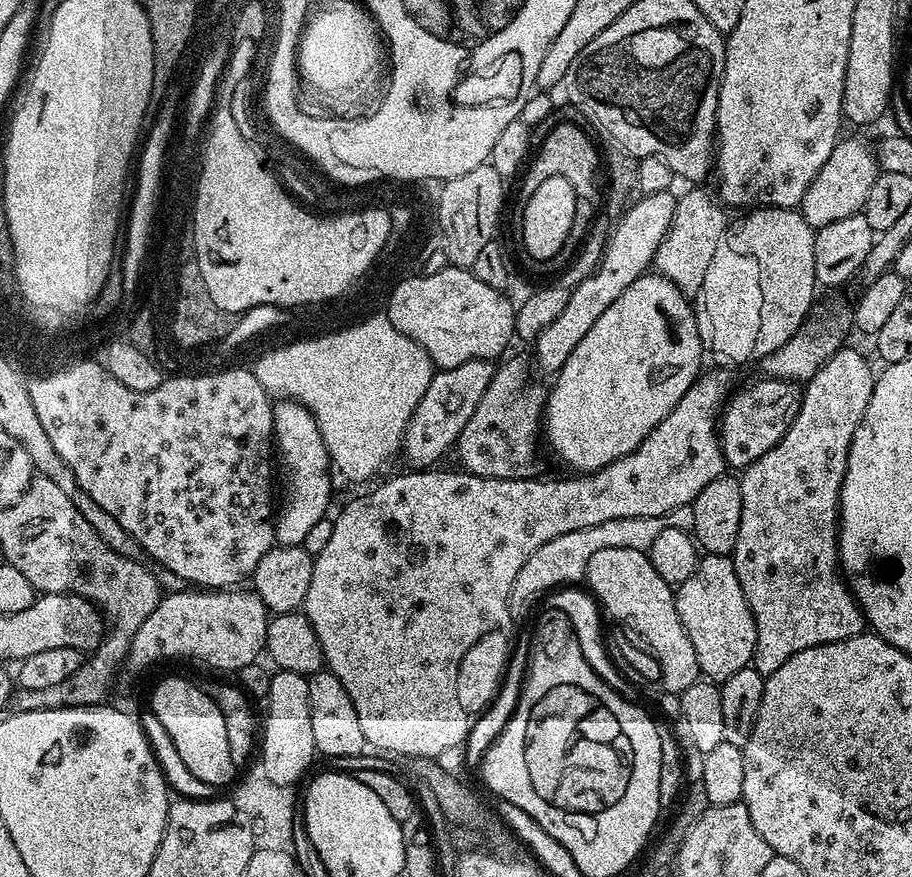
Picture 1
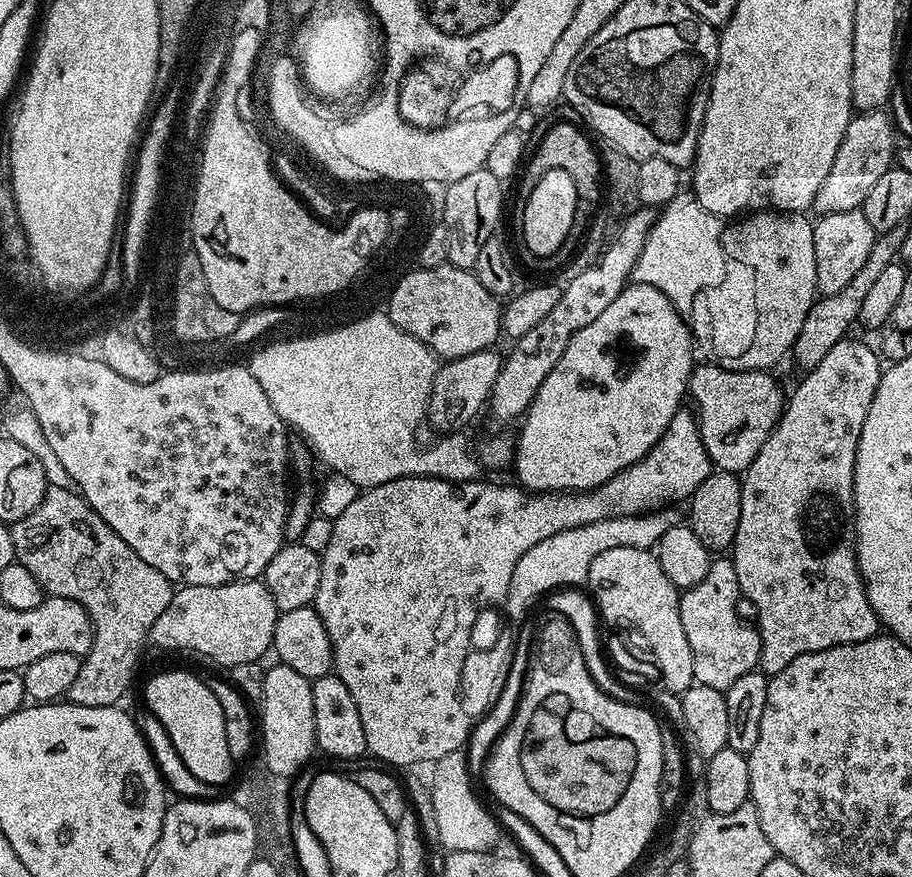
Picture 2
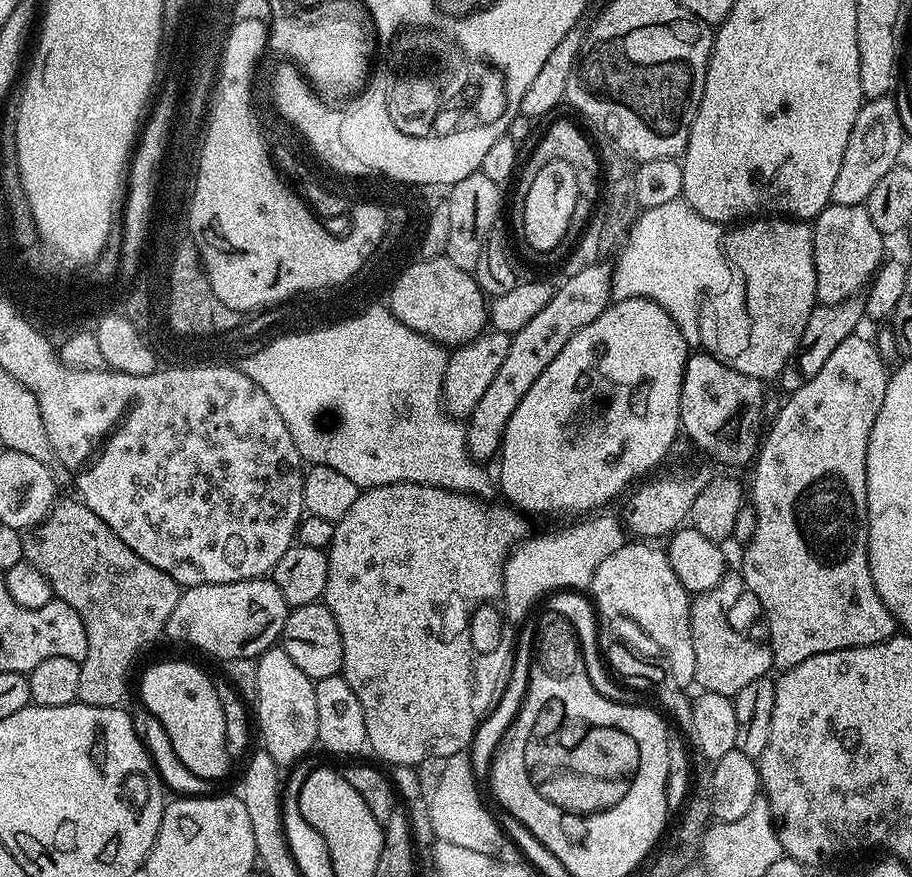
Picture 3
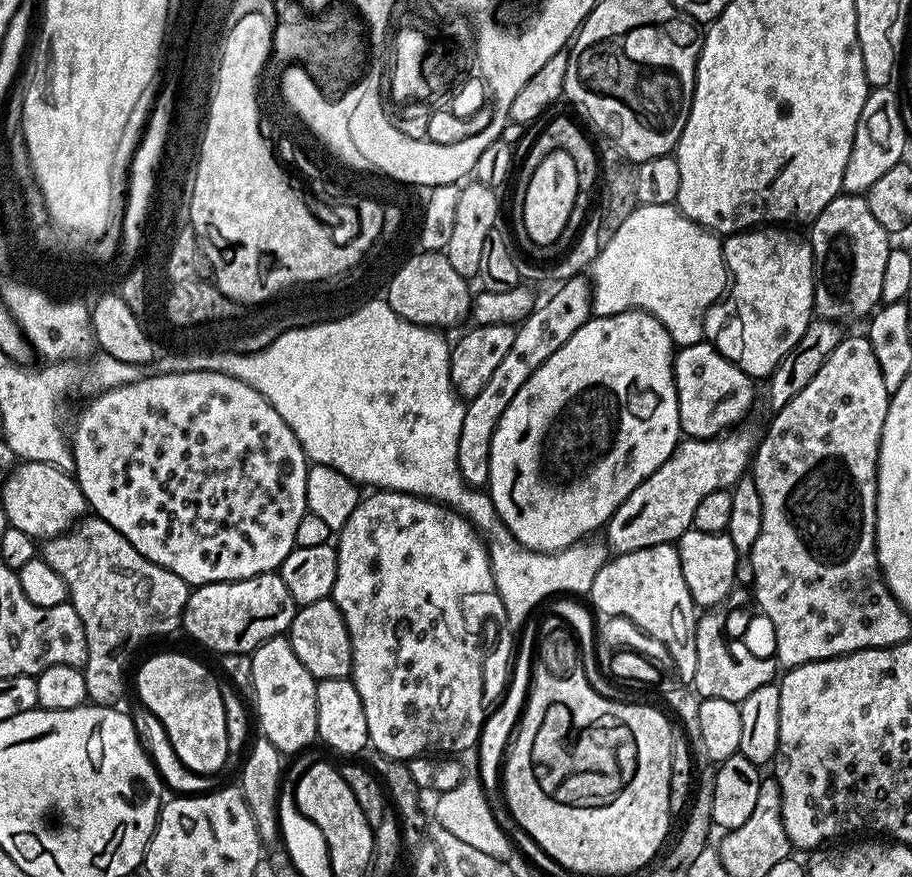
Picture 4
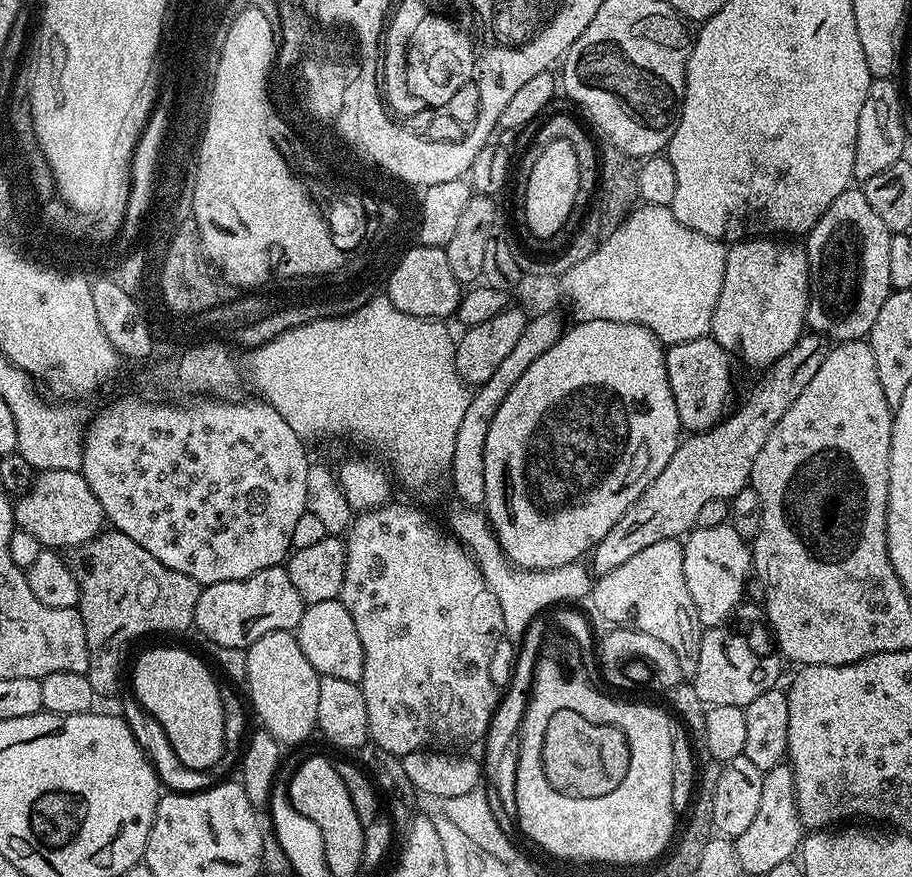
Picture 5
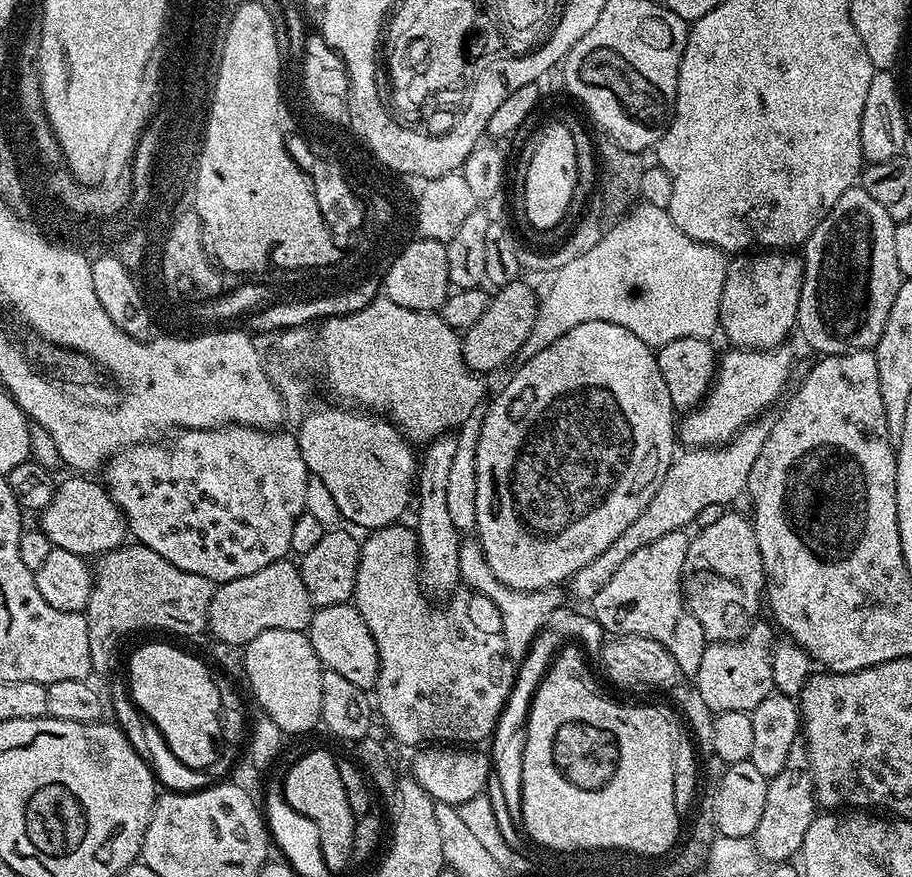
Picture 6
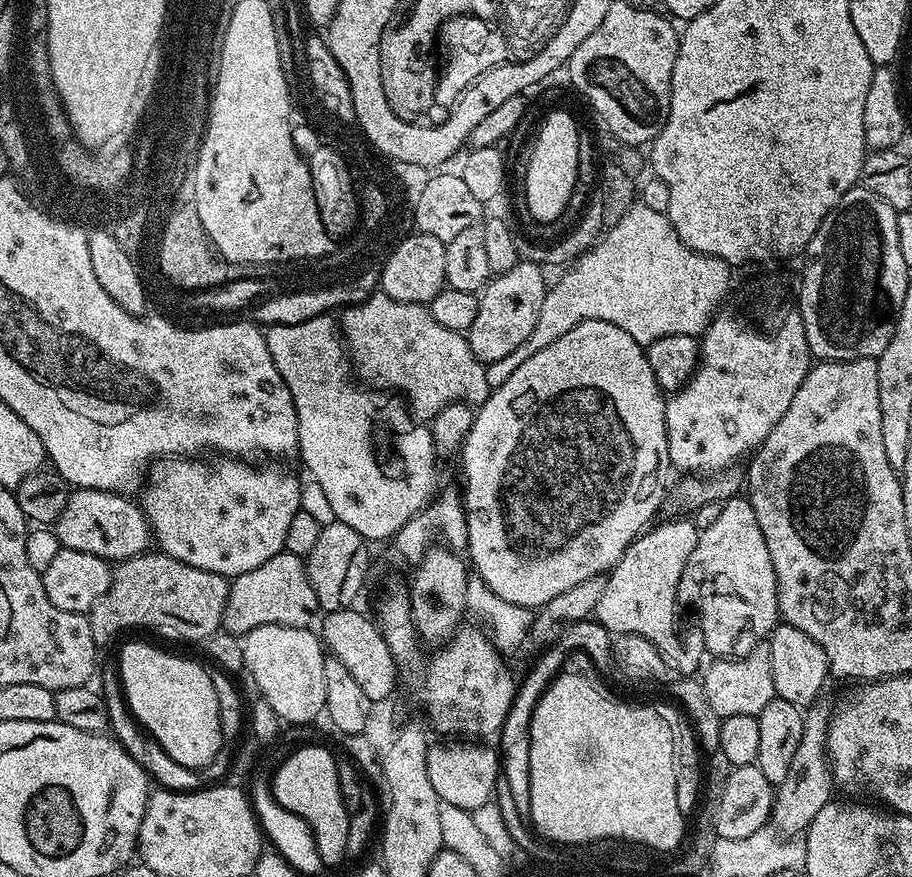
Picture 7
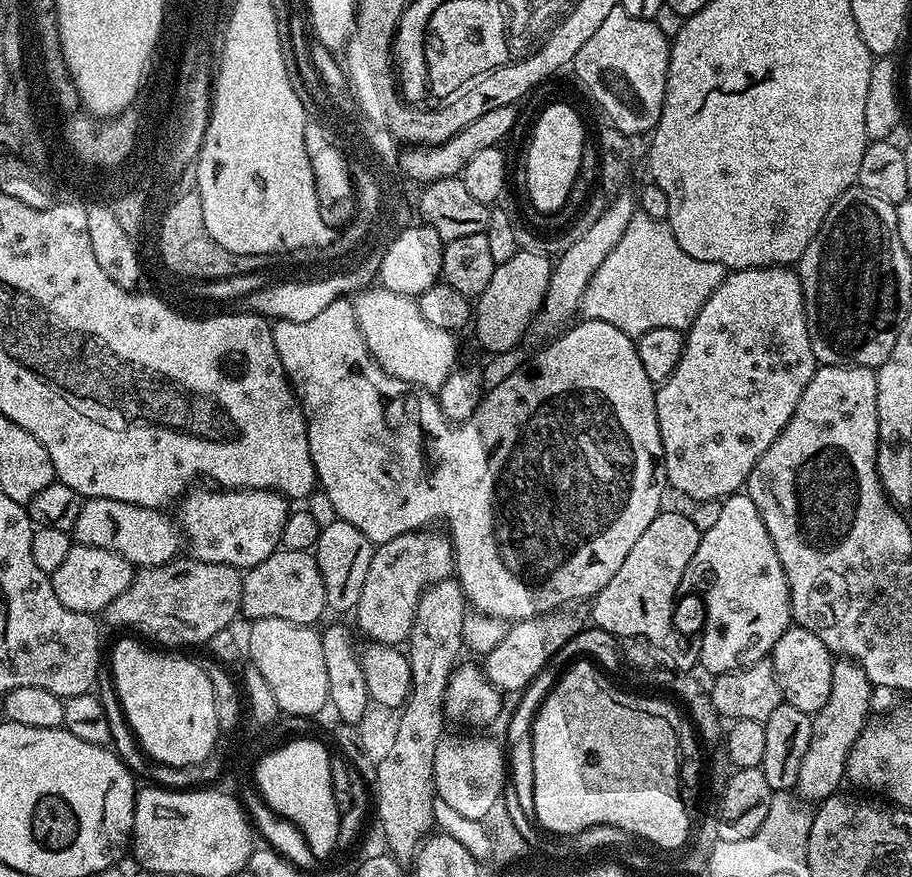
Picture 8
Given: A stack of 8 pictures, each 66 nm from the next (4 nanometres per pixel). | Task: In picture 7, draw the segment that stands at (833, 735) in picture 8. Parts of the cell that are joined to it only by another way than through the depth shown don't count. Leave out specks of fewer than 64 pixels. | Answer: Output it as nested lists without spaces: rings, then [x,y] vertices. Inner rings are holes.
[[[813,703],[804,712],[802,742],[790,762],[786,779],[774,788],[770,824],[777,832],[788,838],[807,833],[810,822],[814,822],[814,814],[818,814],[818,810],[822,810],[822,806],[826,806],[833,799],[832,765],[829,764],[826,755],[830,708],[829,705],[820,703]]]

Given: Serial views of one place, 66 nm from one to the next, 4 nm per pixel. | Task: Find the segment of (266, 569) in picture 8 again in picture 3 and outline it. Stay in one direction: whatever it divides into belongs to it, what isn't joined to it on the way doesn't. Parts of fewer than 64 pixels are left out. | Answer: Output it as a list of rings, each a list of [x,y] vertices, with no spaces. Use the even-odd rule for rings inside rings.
[[[257,578],[230,582],[229,584],[203,584],[193,588],[184,588],[178,598],[178,606],[170,613],[163,630],[165,637],[172,640],[181,640],[208,656],[217,656],[221,662],[246,658],[256,660],[267,648],[273,647],[284,632],[284,623],[290,609],[286,598],[282,598],[282,590],[270,578]]]

